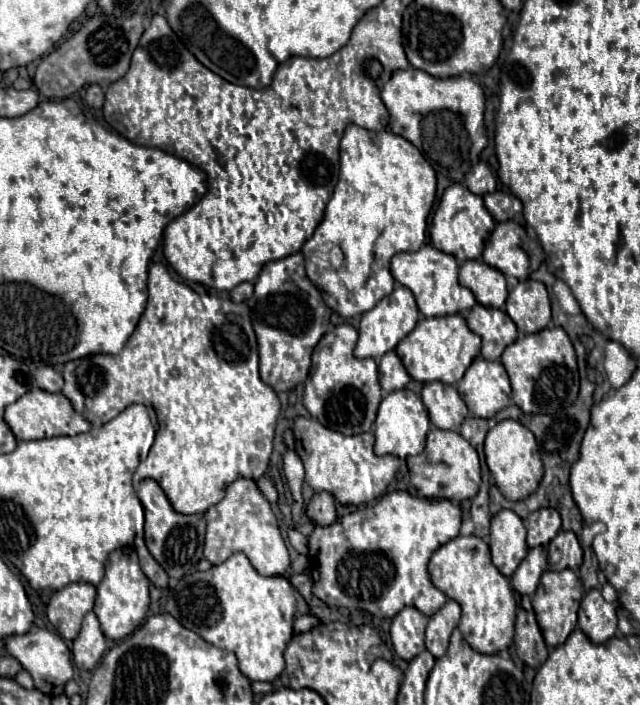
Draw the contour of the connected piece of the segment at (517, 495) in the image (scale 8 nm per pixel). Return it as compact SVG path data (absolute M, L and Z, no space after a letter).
M504 419L496 427L492 427L486 435L484 453L486 453L488 469L492 471L492 475L496 479L496 487L500 489L500 493L506 499L520 501L536 491L536 487L544 475L541 455L532 431L528 427L524 427L520 421Z

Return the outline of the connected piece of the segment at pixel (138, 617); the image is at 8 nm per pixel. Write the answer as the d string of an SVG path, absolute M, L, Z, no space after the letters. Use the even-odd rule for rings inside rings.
M124 547L124 549L116 549L114 553L110 553L110 557L106 561L106 575L100 581L100 585L96 587L98 595L96 595L96 605L94 605L94 613L102 625L102 633L108 639L120 641L144 623L144 619L148 615L148 607L150 607L148 589L150 589L150 581L140 569L134 547Z

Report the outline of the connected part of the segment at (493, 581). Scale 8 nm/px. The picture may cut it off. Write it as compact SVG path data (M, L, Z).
M458 535L456 539L442 545L428 563L428 573L432 583L444 591L450 599L458 601L462 607L462 619L458 629L478 653L500 653L508 649L514 639L514 621L516 621L516 599L506 575L502 575L492 559L488 545L476 537Z

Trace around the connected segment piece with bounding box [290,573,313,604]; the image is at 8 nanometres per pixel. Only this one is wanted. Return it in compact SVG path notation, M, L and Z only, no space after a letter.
M297 574L291 577L290 582L309 604L313 598L312 581L306 574Z

